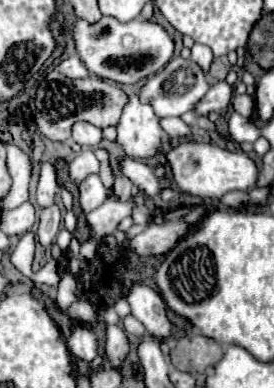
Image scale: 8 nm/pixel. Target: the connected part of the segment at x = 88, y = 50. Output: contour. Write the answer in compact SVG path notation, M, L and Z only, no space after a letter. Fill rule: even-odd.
M103 16L99 22L87 22L87 20L73 20L71 22L71 38L75 44L75 52L77 56L83 60L83 64L87 66L89 72L95 72L97 76L105 78L105 80L113 80L119 84L139 84L143 78L155 74L157 70L161 70L175 54L175 42L173 38L167 34L167 30L157 24L157 22L149 22L149 20L141 20L135 18L131 22L121 24L117 18L111 16ZM109 58L125 58L125 60L137 60L137 58L147 58L149 64L145 68L133 68L133 62L125 64L123 68L113 68L109 66ZM111 70L115 74L111 74Z

